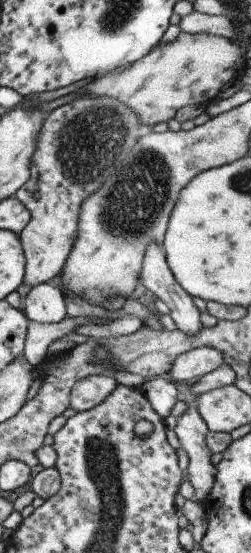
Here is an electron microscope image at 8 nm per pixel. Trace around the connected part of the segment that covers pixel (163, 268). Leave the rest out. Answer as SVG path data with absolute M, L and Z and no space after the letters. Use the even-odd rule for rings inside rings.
M150 242L142 259L139 282L170 310L175 328L186 336L194 336L202 328L199 312L191 296L174 280L161 244Z

